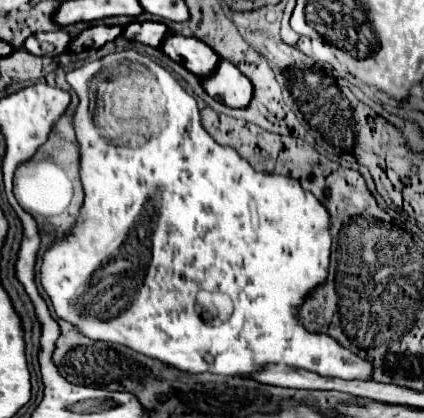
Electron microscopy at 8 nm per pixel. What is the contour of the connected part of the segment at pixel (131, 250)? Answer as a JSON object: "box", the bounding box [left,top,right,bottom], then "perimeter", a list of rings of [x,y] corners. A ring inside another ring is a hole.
{"box":[41,51,371,380],"perimeter":[[[136,51],[134,52],[135,62],[143,64],[149,68],[149,72],[155,76],[159,90],[161,90],[161,98],[163,98],[163,106],[159,110],[153,110],[153,114],[149,114],[149,126],[147,128],[137,128],[137,132],[133,130],[133,140],[129,140],[129,144],[111,144],[95,126],[93,114],[89,112],[89,80],[101,70],[113,64],[120,63],[120,55],[117,57],[115,53],[110,54],[97,60],[97,62],[89,62],[81,68],[75,68],[73,72],[67,74],[67,82],[75,88],[77,96],[79,96],[79,106],[75,112],[75,130],[77,130],[77,140],[81,144],[81,178],[83,178],[83,188],[85,188],[85,204],[81,208],[79,220],[75,224],[75,228],[71,228],[69,236],[63,242],[57,242],[49,252],[45,252],[43,256],[43,264],[41,264],[41,284],[45,288],[45,292],[49,294],[53,308],[57,312],[59,318],[65,318],[69,322],[73,322],[85,336],[93,338],[93,340],[105,340],[105,342],[115,342],[115,344],[123,344],[127,348],[133,348],[141,354],[147,354],[151,358],[157,358],[165,364],[171,364],[175,368],[187,370],[187,372],[211,372],[211,374],[251,374],[255,372],[255,368],[263,368],[263,364],[287,364],[287,366],[295,366],[295,368],[303,368],[303,370],[311,370],[319,376],[327,376],[327,378],[349,378],[349,380],[369,380],[371,378],[371,362],[349,352],[347,348],[343,348],[335,338],[331,336],[319,336],[313,332],[307,332],[299,320],[295,318],[295,308],[303,302],[303,298],[309,294],[311,288],[315,288],[317,284],[321,284],[327,278],[327,266],[329,266],[329,250],[331,250],[331,236],[329,236],[329,214],[327,210],[321,206],[321,202],[307,190],[301,188],[301,184],[293,178],[287,176],[271,176],[271,174],[261,174],[255,172],[247,160],[243,160],[233,148],[229,146],[219,146],[201,126],[199,122],[199,108],[197,102],[191,94],[187,94],[181,84],[161,66],[157,66],[149,57],[142,56]],[[199,290],[209,290],[209,292],[223,292],[231,298],[233,302],[233,314],[229,316],[227,322],[213,326],[209,322],[205,322],[197,310],[195,310],[195,298]]]}

